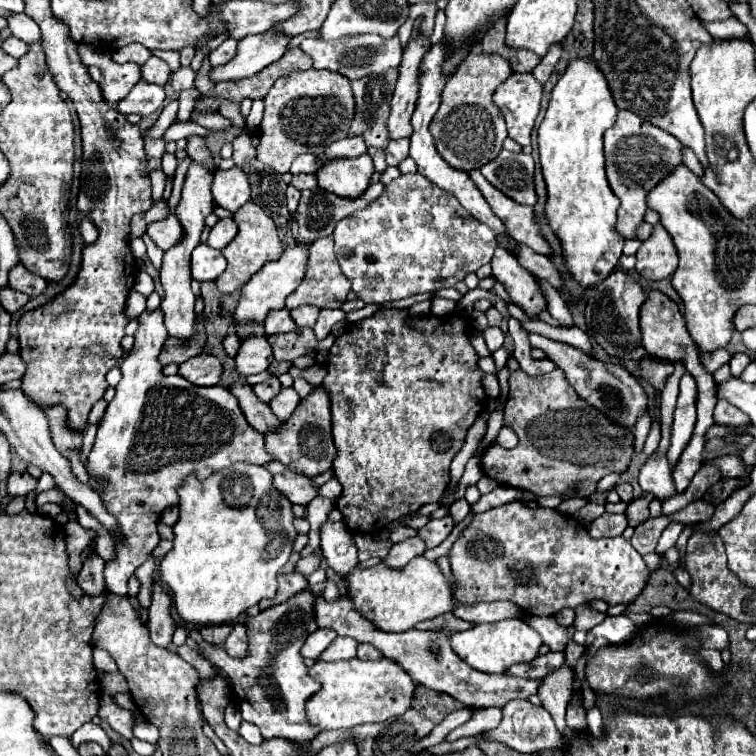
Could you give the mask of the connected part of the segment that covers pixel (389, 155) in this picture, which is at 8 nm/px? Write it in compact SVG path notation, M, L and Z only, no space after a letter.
M398 139L398 141L390 141L386 151L386 163L388 165L400 165L400 161L404 161L408 157L408 147L410 141L408 139Z

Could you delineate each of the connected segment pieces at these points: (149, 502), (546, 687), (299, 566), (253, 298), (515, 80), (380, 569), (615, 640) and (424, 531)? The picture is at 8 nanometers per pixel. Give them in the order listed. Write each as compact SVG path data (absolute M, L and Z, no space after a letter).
M160 309L152 313L140 315L140 327L134 335L136 343L130 355L120 365L122 379L116 385L116 395L110 401L96 433L94 447L86 461L86 471L94 479L94 491L102 499L106 511L116 517L120 527L120 537L112 535L114 539L114 559L106 563L106 585L112 593L126 593L128 577L152 555L154 547L160 541L160 535L156 531L156 523L162 515L162 511L170 505L178 503L178 487L186 481L190 473L198 473L202 479L206 473L216 473L220 469L232 467L234 463L246 461L264 465L272 461L268 453L264 453L264 435L256 431L244 417L244 413L238 407L236 397L220 387L198 387L186 381L184 377L166 377L162 373L162 363L158 359L164 341L168 337L168 331L162 321Z
M562 665L560 669L556 669L556 673L550 673L548 677L544 677L536 695L542 707L552 715L558 731L568 737L570 729L566 727L564 713L572 695L572 671L566 665Z
M316 555L300 557L300 561L296 563L296 571L298 571L298 573L302 573L304 577L310 577L310 575L312 575L312 573L318 569L316 561L318 561L318 557L316 557Z
M296 243L292 247L286 247L280 259L268 261L258 273L250 277L250 281L242 287L242 297L238 301L238 307L234 311L234 321L264 321L268 311L272 309L284 309L286 297L300 285L300 281L306 275L306 265L308 265L308 251L310 245Z
M512 73L494 91L494 103L506 119L508 137L522 147L530 145L530 133L540 111L540 91L542 87L532 73Z
M414 557L404 569L392 569L384 563L362 569L360 565L348 573L348 585L352 589L352 603L356 611L386 633L404 633L416 627L416 623L438 617L454 609L452 587L440 573L436 561Z
M608 615L600 625L592 627L590 633L594 637L606 639L612 645L618 645L618 643L630 641L636 635L636 625L626 615L618 615L618 617L610 617Z
M446 515L446 517L442 517L442 519L430 519L430 521L418 531L418 535L424 537L426 547L432 549L432 547L440 545L440 543L450 535L452 529L454 529L454 519L452 519L452 515Z

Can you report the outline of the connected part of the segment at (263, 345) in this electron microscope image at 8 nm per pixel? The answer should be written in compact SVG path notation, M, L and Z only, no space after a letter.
M250 337L240 343L240 349L234 357L236 371L242 377L248 377L252 373L262 373L272 363L272 349L266 337Z

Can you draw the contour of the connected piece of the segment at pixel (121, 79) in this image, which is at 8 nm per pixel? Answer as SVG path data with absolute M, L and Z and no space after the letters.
M78 45L78 53L84 63L92 63L102 69L102 81L100 81L102 95L106 97L106 101L114 105L120 101L120 97L128 95L128 91L142 79L140 75L142 67L138 63L118 65L112 61L108 53L96 51L92 49L92 45Z

